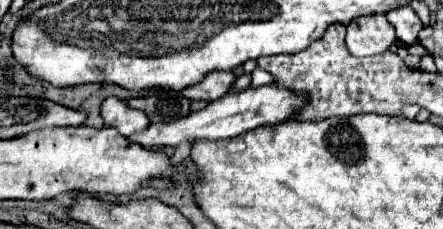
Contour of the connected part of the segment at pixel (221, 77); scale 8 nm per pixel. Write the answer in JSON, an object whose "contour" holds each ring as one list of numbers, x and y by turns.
{"contour":[[211,71,209,75,205,75,205,79,201,83,195,83,193,87,185,87,185,91,181,91,181,93,187,99,215,101,229,91,233,81,235,81,235,75,231,71]]}

